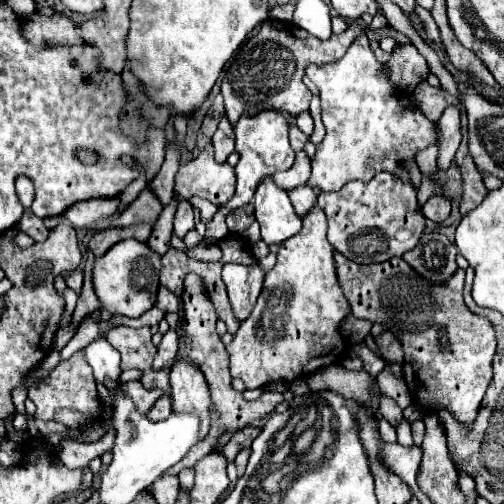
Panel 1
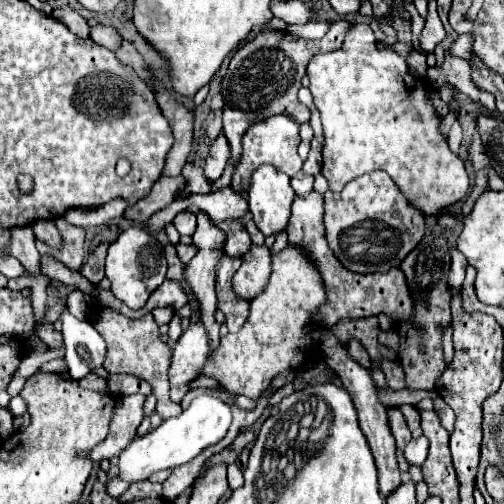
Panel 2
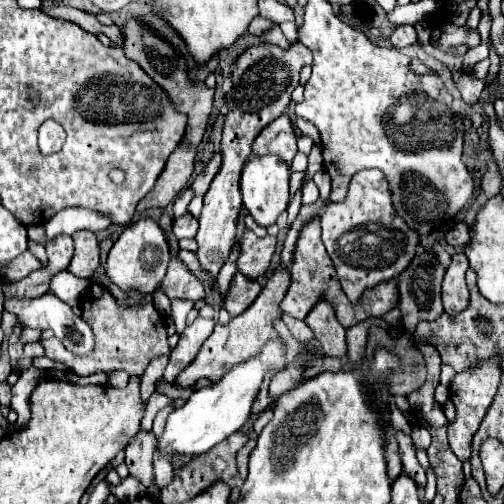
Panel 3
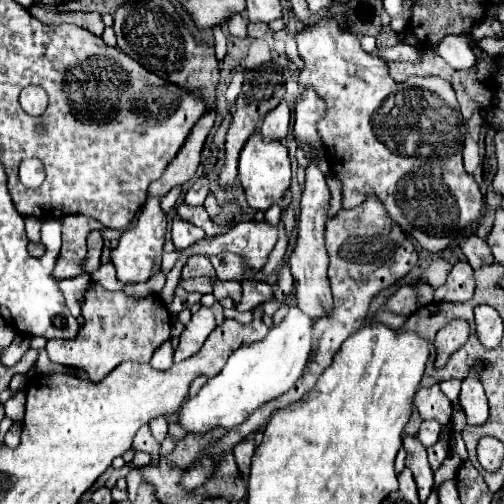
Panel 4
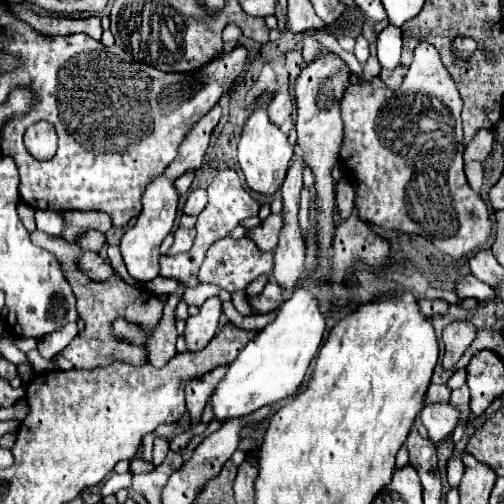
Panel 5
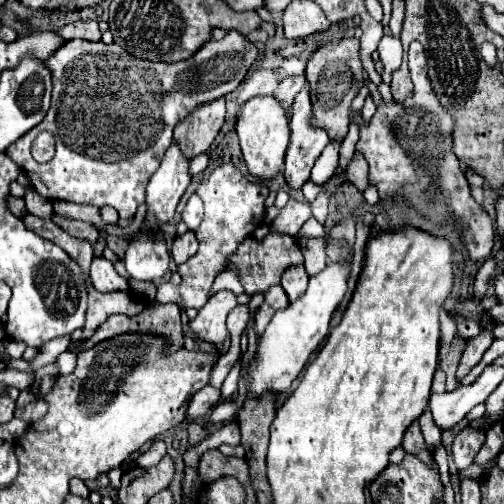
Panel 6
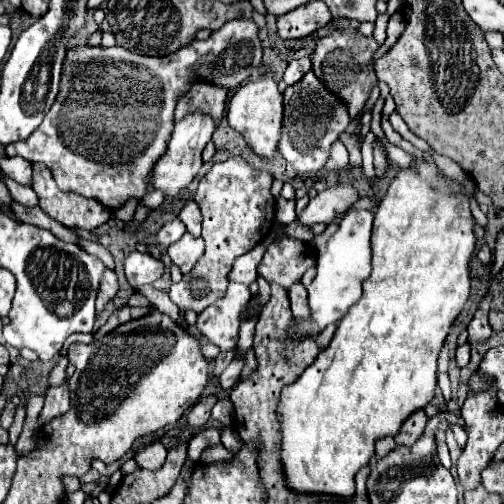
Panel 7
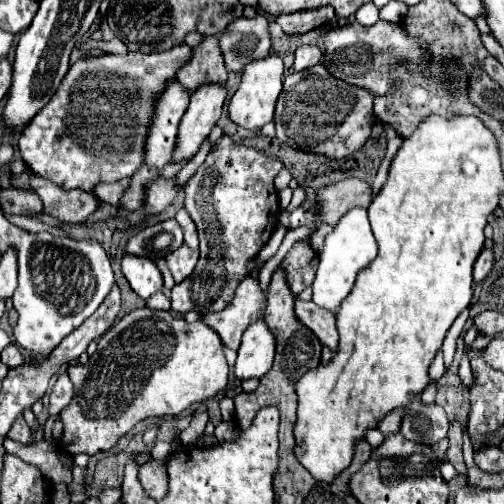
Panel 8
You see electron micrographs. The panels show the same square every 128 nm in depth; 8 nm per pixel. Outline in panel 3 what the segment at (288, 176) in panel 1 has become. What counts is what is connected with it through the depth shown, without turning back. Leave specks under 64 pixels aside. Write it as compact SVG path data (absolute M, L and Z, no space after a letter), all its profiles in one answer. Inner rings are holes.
M313 180L302 186L302 204L314 204L318 200L318 188Z

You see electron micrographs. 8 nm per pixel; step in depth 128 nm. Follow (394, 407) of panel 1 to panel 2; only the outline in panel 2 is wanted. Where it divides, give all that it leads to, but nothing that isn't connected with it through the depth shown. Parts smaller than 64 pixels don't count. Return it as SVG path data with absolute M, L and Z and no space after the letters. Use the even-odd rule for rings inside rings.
M388 408L388 424L390 424L390 430L396 438L396 446L400 450L404 450L404 446L410 440L410 430L406 426L406 418L402 416L402 412L398 408Z

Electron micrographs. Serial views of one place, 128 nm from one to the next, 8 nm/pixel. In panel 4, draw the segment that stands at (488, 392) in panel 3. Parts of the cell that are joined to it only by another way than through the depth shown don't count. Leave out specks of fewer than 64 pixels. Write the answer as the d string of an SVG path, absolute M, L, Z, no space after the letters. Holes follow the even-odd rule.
M474 374L468 376L466 380L462 380L462 390L460 390L458 402L464 410L466 422L470 426L484 424L488 420L488 398L484 394L482 382Z

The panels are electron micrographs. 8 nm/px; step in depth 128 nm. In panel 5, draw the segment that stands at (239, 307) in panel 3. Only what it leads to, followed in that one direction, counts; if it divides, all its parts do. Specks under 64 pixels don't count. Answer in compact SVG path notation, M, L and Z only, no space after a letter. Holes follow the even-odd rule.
M270 280L270 282L264 286L264 290L262 290L260 294L256 294L256 296L250 296L248 302L250 302L250 306L256 308L260 314L272 312L272 310L280 308L282 302L284 302L284 298L282 298L282 288L280 288L274 280Z

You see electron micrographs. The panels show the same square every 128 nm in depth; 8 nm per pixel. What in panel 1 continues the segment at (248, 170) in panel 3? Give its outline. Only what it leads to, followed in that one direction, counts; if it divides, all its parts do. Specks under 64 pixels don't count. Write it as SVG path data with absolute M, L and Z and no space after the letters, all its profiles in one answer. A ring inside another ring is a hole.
M264 178L254 194L254 214L266 244L282 244L302 230L302 218L296 216L288 194L272 178Z

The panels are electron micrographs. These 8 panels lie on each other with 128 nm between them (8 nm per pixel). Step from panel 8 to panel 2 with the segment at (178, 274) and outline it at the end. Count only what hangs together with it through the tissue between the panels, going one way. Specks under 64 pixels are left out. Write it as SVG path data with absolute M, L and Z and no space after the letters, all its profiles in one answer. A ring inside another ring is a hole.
M182 212L182 214L178 214L178 216L172 220L172 224L174 224L176 230L180 232L180 236L184 236L184 234L192 236L194 230L196 230L196 214L192 214L192 212Z

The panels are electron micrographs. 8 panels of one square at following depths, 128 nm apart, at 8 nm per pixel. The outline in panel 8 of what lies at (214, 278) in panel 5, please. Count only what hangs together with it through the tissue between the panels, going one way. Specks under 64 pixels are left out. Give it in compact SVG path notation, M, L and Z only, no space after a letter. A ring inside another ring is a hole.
M296 242L282 260L280 268L286 274L288 288L292 290L294 296L298 296L304 290L304 286L312 284L314 272L318 268L318 256L308 242Z

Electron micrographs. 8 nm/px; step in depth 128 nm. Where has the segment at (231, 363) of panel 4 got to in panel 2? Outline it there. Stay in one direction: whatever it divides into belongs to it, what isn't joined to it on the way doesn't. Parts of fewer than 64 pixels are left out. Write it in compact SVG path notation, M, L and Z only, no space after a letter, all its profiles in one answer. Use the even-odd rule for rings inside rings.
M202 394L192 400L192 404L178 416L178 418L168 418L164 420L158 428L144 436L136 436L118 456L118 476L130 484L134 482L144 482L148 480L154 472L166 470L166 468L176 468L192 458L196 458L204 448L216 444L222 440L228 432L228 426L232 422L232 408L208 394Z

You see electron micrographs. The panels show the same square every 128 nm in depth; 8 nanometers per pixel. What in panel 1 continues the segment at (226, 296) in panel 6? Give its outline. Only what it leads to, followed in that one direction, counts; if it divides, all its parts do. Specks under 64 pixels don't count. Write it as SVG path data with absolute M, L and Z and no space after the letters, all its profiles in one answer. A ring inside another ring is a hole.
M186 358L176 360L170 370L170 394L172 410L176 414L196 414L200 416L202 438L208 432L208 414L210 414L210 392L204 380L204 374Z

